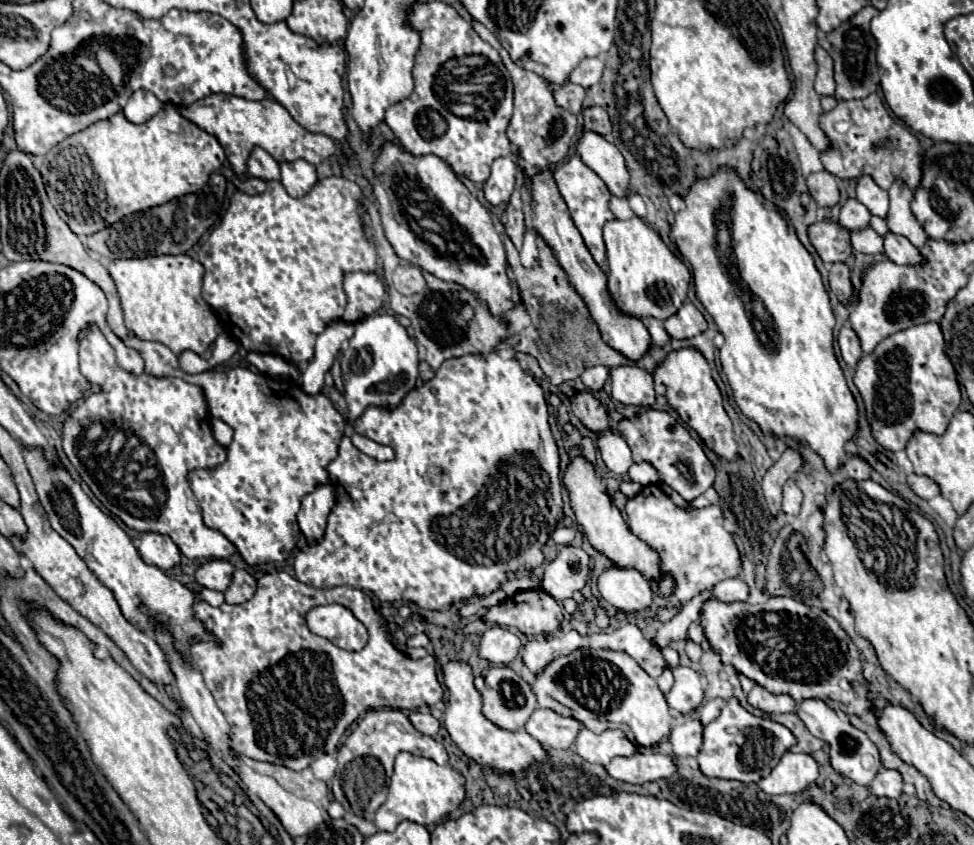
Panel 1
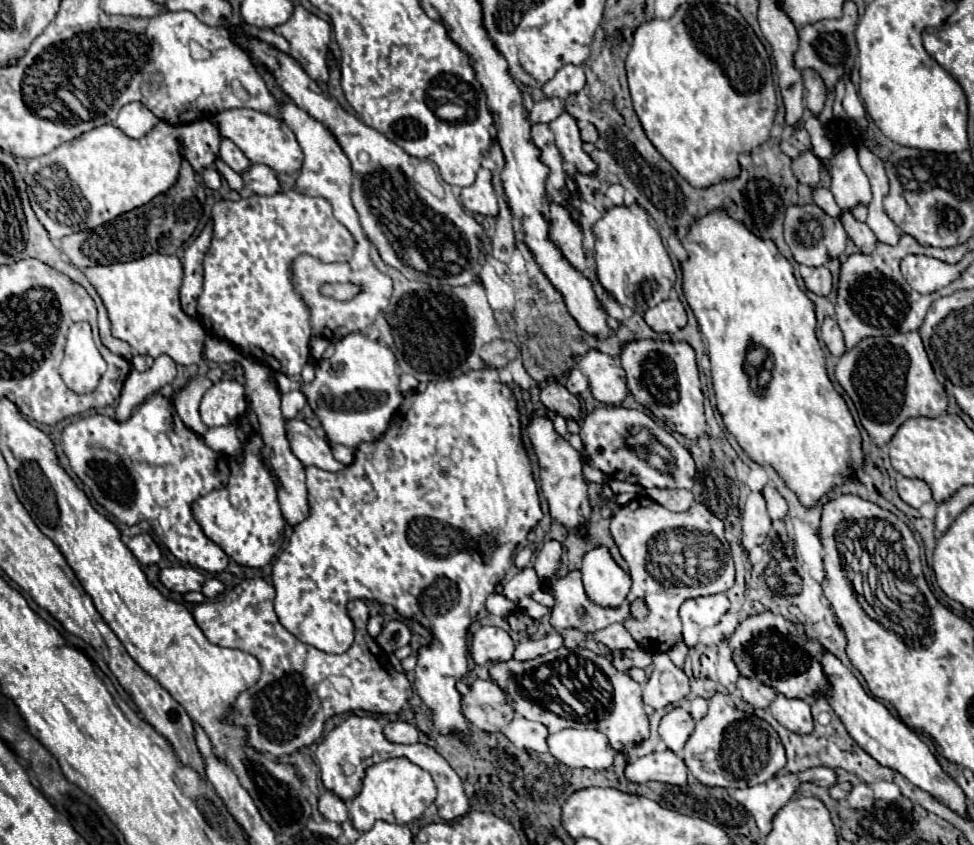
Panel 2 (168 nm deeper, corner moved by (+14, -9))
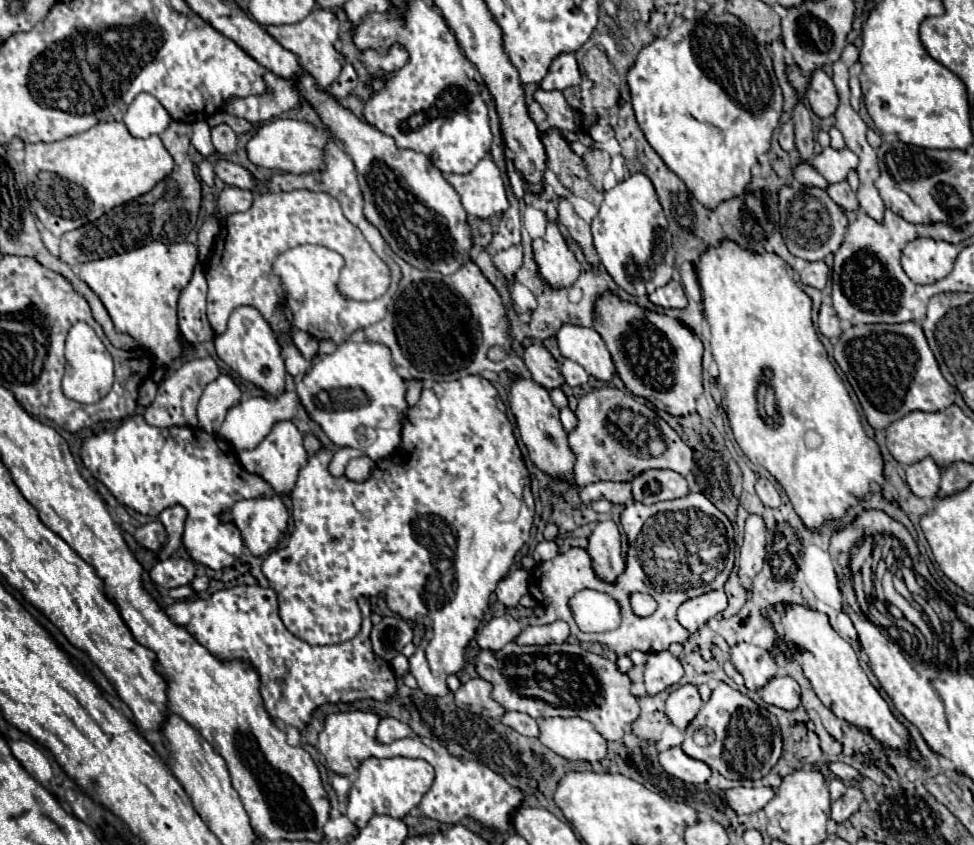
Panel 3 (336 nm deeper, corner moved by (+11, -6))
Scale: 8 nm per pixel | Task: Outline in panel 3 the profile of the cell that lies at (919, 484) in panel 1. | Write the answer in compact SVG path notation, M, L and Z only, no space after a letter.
M923 458L905 468L911 492L919 498L935 498L941 482L941 466L933 458Z

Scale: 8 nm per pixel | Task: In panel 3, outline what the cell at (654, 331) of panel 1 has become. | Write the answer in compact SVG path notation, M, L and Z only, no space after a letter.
M561 198L561 202L559 202L559 220L561 220L561 224L569 230L569 234L581 244L587 260L589 260L593 266L597 266L599 260L597 260L597 252L595 252L595 248L593 248L589 224L585 224L585 220L581 220L581 218L575 214L575 210L573 210L573 206L571 206L571 202L569 202L567 198Z

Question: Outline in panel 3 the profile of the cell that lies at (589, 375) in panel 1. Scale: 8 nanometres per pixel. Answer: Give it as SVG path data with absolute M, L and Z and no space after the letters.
M565 360L561 366L559 366L559 370L561 370L561 374L563 374L563 378L565 378L565 382L569 384L569 386L583 386L583 384L587 384L587 372L577 364L577 362L573 362L573 360Z

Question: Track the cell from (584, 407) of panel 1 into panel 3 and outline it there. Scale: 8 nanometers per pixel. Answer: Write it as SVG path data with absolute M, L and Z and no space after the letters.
M525 338L523 340L523 362L527 366L527 370L531 372L531 378L541 384L543 388L557 388L561 386L565 380L561 378L559 372L559 364L555 362L555 358L551 356L551 352L537 340L533 338Z

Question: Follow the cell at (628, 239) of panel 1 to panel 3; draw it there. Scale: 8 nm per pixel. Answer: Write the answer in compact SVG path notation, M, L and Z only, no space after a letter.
M637 172L621 180L615 188L605 190L603 196L599 214L591 222L591 234L605 270L613 276L615 284L631 296L647 296L655 288L665 286L665 282L671 280L675 252L667 218L651 180Z

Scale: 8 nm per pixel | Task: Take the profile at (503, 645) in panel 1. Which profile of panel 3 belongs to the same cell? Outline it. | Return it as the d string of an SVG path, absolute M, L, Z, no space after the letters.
M503 614L497 618L491 618L477 634L477 642L481 648L487 650L501 650L501 646L513 642L517 634L521 632L519 622L511 614Z

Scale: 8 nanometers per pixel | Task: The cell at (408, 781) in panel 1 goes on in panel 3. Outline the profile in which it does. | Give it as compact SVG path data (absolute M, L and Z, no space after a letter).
M367 758L359 770L357 780L353 782L349 790L349 802L347 802L347 816L357 828L365 828L369 818L375 814L387 814L391 818L403 818L407 816L423 798L423 794L433 784L433 768L425 760L413 760L413 758Z

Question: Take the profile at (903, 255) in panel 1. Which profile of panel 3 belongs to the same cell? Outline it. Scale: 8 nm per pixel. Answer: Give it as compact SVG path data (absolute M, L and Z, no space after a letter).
M847 180L843 182L835 182L835 184L827 184L827 194L833 198L833 202L837 202L841 208L845 208L847 212L857 210L859 202L855 192L851 190L851 186L847 184Z

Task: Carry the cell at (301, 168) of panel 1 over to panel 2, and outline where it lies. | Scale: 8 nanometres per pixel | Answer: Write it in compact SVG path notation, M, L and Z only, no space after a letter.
M252 165L250 171L244 175L244 183L246 183L246 187L240 193L242 197L250 197L252 193L274 195L274 193L280 191L278 175L268 165Z

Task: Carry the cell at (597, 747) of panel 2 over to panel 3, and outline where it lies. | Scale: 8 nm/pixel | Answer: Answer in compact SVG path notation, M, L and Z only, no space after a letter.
M539 718L539 742L567 760L599 762L607 756L607 740L583 718Z

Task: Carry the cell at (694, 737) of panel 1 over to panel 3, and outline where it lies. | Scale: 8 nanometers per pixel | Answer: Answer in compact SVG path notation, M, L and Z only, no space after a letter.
M683 684L675 688L667 702L665 702L665 714L669 714L669 720L685 730L685 726L697 716L697 710L701 710L703 700L699 696L699 690L695 684Z

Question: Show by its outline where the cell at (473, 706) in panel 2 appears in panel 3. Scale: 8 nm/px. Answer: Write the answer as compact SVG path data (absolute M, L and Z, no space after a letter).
M471 678L461 684L455 692L455 704L485 718L501 718L505 714L505 708L491 698L491 684L483 678Z

